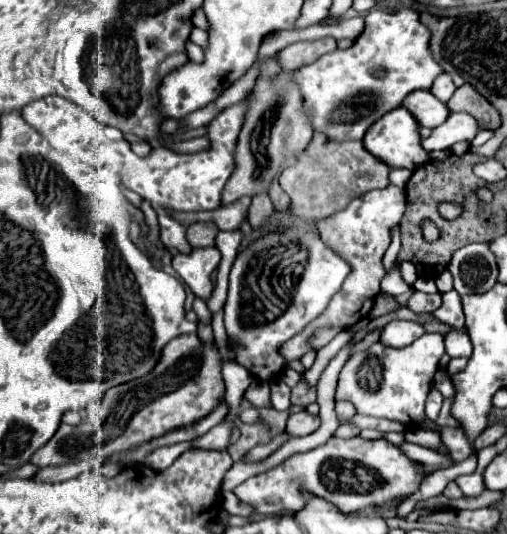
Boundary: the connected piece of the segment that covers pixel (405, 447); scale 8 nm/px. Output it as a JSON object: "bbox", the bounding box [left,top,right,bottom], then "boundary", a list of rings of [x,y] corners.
{"bbox":[397,443,449,465],"boundary":[[[401,443],[397,445],[401,453],[405,453],[411,461],[417,461],[417,463],[423,463],[423,465],[439,465],[443,463],[445,459],[449,457],[443,457],[435,451],[429,451],[427,447],[421,447],[421,445],[413,445],[413,443]]]}

